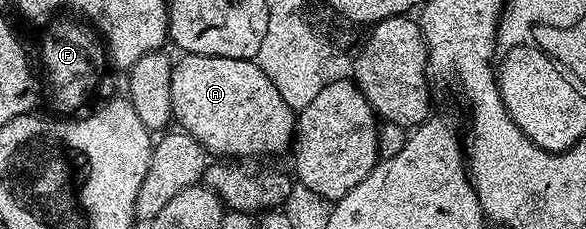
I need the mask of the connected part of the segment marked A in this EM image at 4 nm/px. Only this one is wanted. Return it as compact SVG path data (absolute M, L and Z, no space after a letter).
M193 54L179 57L171 70L171 116L182 132L201 143L208 154L219 159L271 159L274 153L292 148L296 110L278 94L277 87L254 60L206 57Z

